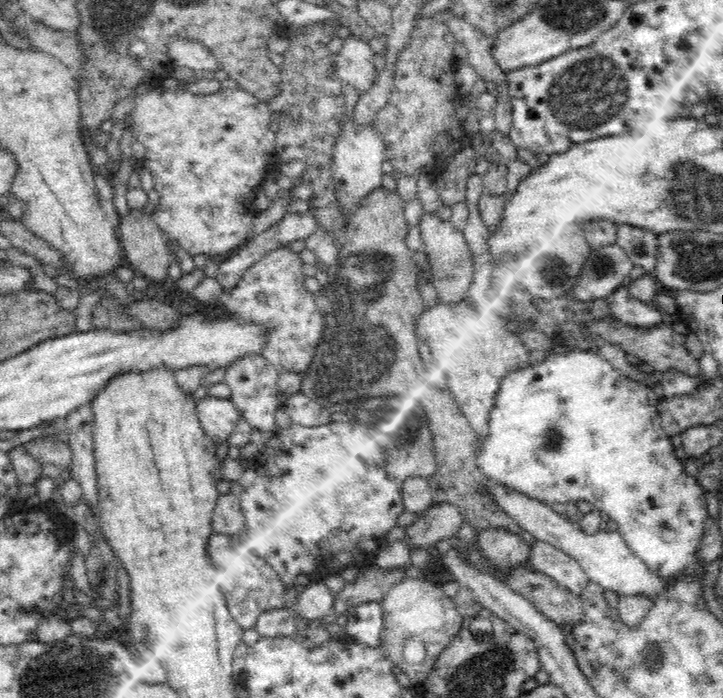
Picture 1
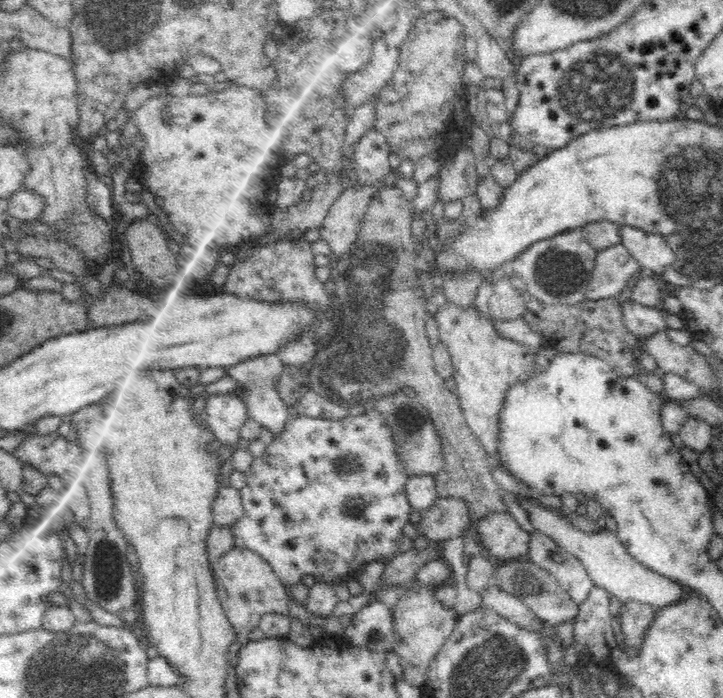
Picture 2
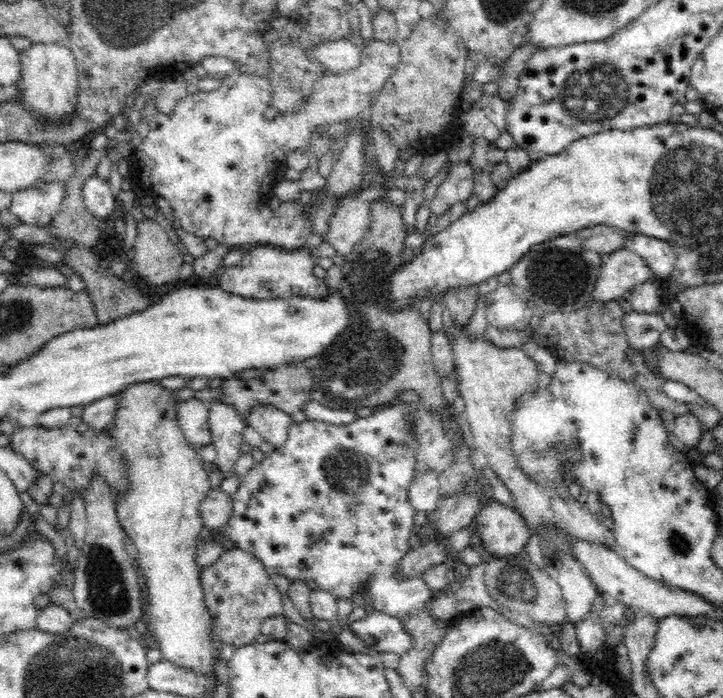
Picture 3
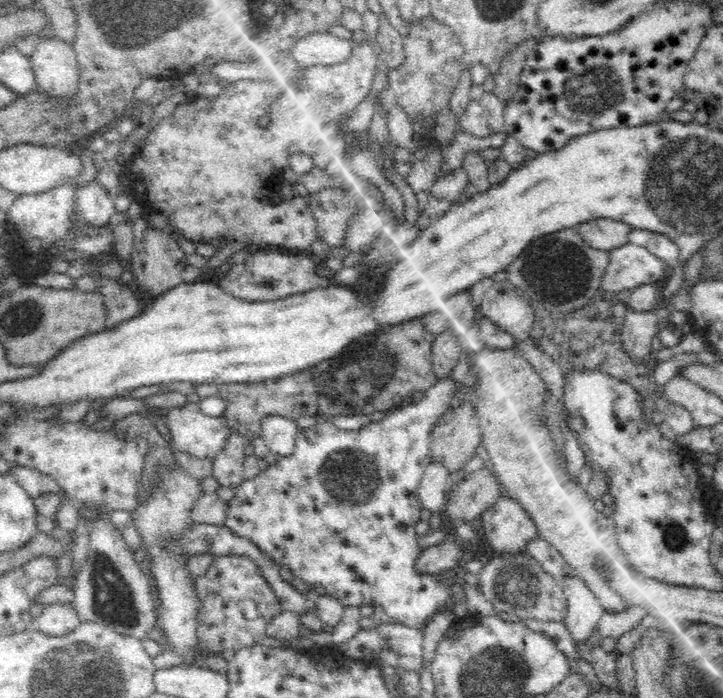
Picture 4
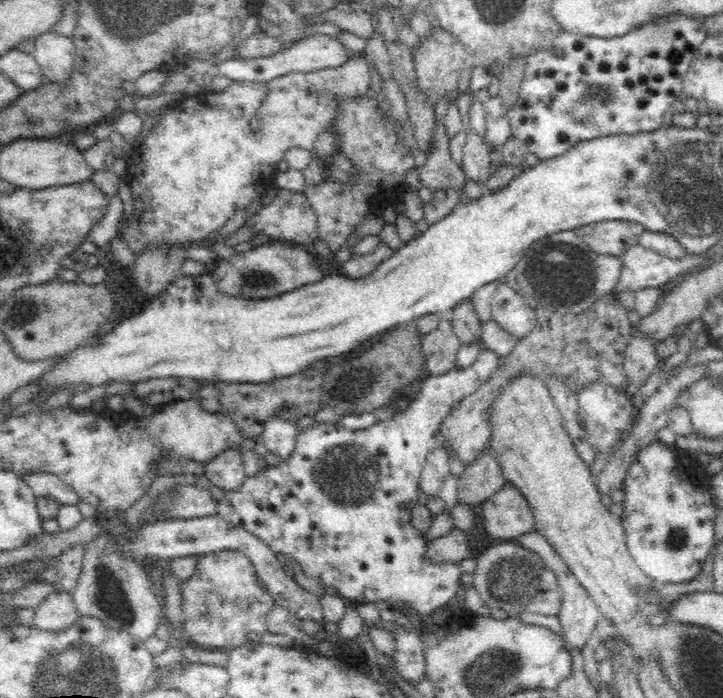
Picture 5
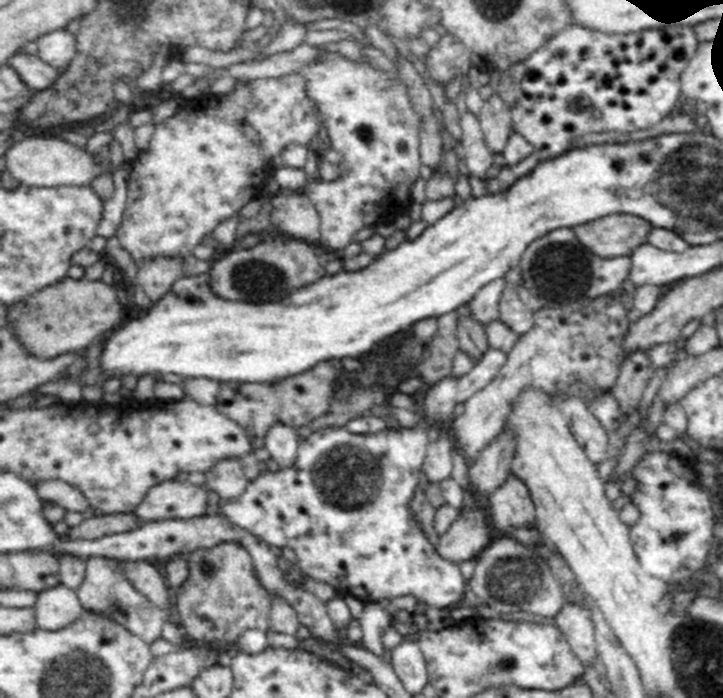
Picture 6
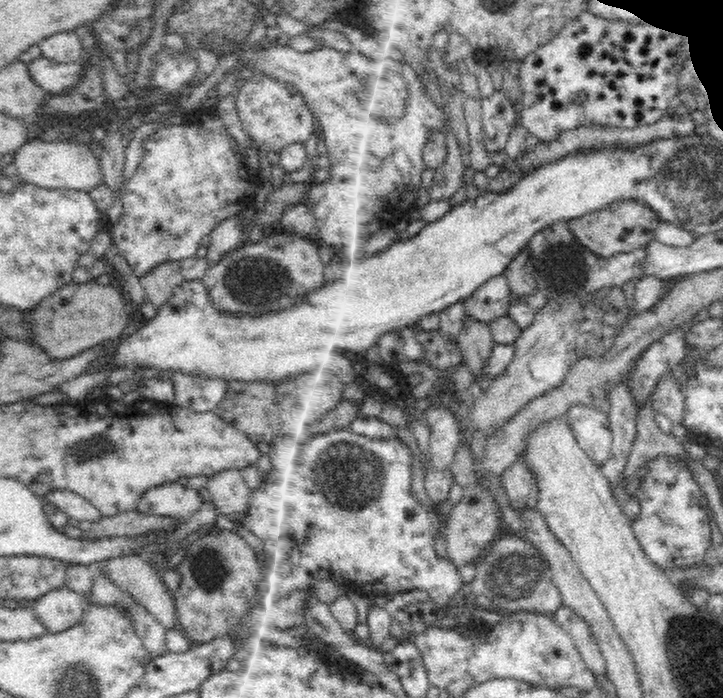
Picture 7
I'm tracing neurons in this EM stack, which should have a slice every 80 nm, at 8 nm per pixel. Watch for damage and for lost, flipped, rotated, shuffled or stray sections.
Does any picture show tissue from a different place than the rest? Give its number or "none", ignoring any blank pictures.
none

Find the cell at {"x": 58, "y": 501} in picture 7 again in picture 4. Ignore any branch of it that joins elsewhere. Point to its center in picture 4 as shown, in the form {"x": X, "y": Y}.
{"x": 36, "y": 485}

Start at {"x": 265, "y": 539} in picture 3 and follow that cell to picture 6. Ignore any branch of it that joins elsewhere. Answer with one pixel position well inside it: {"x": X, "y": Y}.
{"x": 345, "y": 508}

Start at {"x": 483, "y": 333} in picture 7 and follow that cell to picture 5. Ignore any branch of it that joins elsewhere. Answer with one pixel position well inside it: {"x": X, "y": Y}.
{"x": 469, "y": 328}

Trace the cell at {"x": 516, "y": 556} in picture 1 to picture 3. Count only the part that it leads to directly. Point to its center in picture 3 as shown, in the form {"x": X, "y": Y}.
{"x": 505, "y": 533}

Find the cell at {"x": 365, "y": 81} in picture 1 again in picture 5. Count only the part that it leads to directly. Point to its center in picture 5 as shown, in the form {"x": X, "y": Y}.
{"x": 318, "y": 52}

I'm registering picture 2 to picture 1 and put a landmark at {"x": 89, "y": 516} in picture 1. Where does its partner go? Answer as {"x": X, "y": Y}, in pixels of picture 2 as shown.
{"x": 96, "y": 508}

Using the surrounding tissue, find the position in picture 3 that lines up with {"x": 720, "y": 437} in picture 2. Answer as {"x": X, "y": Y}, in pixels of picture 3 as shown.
{"x": 717, "y": 441}

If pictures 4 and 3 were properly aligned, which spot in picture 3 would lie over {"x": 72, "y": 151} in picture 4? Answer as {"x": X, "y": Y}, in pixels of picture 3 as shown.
{"x": 69, "y": 147}

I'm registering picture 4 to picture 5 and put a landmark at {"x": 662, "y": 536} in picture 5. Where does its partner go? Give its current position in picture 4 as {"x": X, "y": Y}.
{"x": 659, "y": 532}

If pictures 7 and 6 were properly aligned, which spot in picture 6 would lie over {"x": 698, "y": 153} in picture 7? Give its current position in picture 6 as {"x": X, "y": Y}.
{"x": 697, "y": 156}

